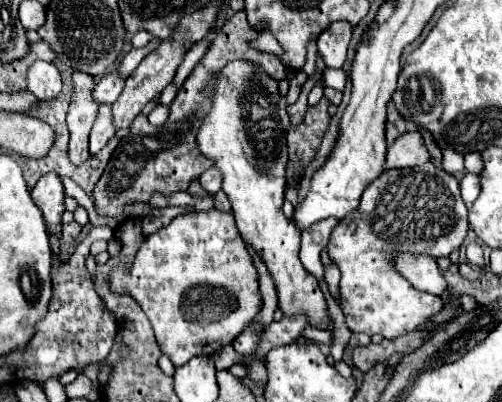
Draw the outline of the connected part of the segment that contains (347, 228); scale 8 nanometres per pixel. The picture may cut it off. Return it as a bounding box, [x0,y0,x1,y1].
[328,162,468,338]

